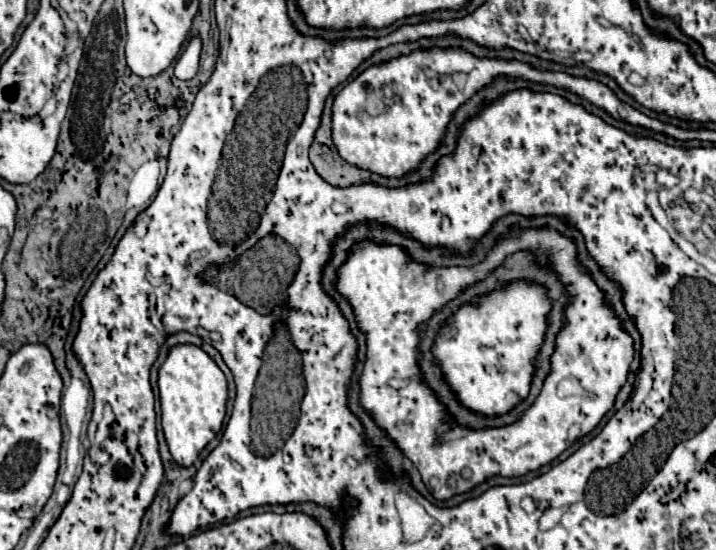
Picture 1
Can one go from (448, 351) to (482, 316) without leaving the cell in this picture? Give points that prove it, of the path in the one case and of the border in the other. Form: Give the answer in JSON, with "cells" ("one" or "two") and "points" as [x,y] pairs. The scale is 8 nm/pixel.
{"cells":"one","points":[[451,351]]}

